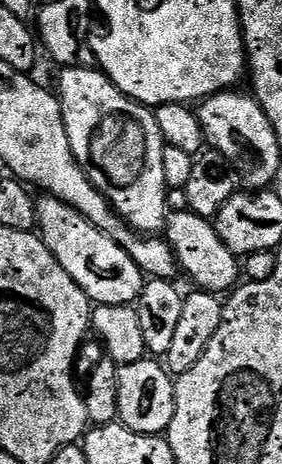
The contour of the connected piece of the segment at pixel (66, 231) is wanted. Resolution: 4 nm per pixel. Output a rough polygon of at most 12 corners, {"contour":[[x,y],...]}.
{"contour":[[36,204],[58,265],[96,305],[132,305],[140,266],[73,207]]}

